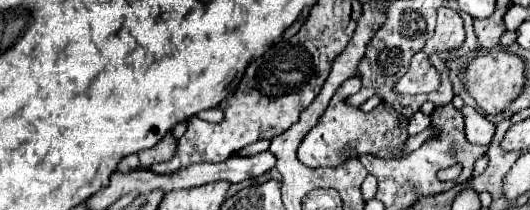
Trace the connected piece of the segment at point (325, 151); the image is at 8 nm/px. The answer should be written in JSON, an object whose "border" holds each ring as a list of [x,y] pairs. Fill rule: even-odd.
{"border":[[[359,75],[347,79],[333,95],[329,107],[325,109],[325,113],[319,117],[319,123],[307,133],[307,137],[301,141],[297,157],[301,163],[305,163],[307,167],[337,167],[341,165],[345,159],[341,155],[341,149],[345,145],[349,145],[353,149],[353,157],[365,155],[365,153],[377,153],[379,149],[385,147],[401,147],[403,141],[407,139],[407,119],[403,115],[399,115],[393,107],[381,103],[377,105],[373,111],[365,113],[359,107],[353,107],[347,103],[347,97],[356,94],[362,87]]]}

